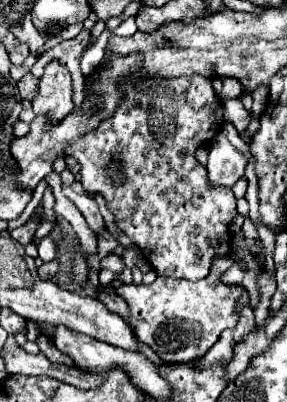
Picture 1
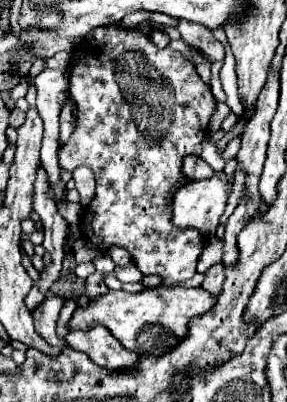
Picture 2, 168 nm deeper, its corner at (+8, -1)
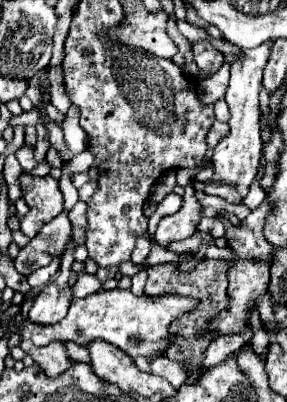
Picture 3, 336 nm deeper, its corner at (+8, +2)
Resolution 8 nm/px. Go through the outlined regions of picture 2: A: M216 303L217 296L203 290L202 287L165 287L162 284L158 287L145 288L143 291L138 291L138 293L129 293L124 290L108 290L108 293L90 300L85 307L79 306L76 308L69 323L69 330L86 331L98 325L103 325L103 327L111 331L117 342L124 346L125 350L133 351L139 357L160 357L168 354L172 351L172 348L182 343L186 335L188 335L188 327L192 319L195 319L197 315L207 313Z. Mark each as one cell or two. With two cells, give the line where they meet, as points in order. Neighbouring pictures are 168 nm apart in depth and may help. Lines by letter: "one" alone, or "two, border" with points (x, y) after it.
A: one

